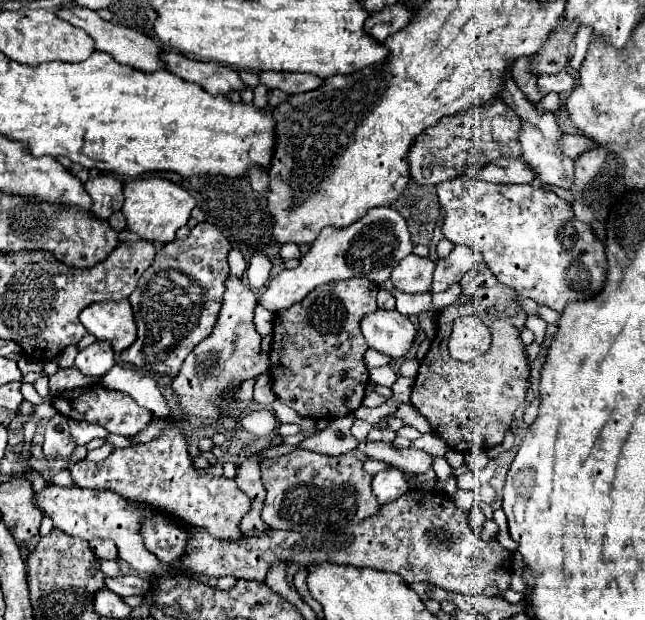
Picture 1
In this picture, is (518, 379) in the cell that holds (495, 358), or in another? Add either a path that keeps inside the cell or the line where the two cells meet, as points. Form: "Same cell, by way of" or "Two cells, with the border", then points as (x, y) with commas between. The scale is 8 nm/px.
Same cell, by way of (507, 361), (514, 374)

